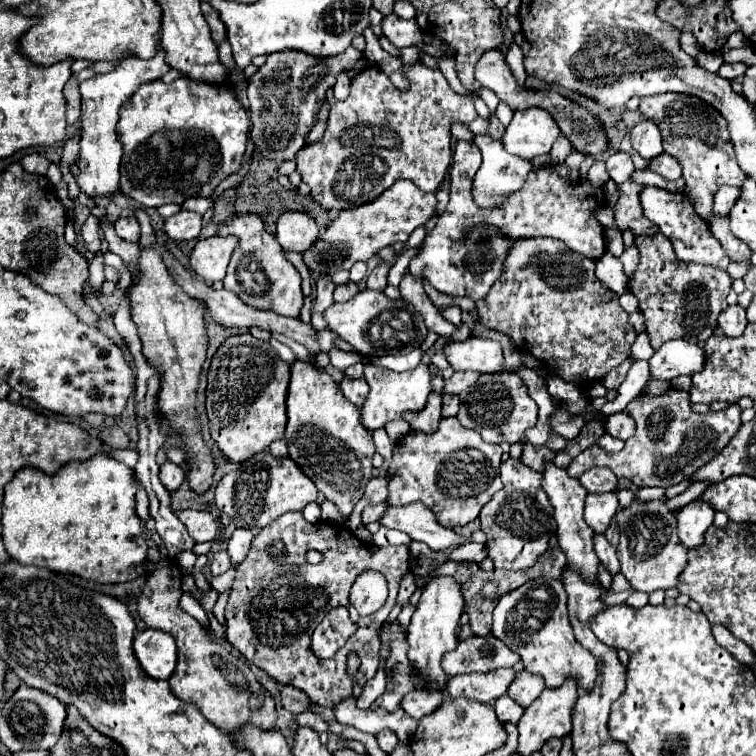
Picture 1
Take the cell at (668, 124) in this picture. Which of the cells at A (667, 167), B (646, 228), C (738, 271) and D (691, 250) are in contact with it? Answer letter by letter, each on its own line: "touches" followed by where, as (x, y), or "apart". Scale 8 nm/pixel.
A: touches (675, 160)
B: apart
C: touches (740, 261)
D: touches (708, 225)

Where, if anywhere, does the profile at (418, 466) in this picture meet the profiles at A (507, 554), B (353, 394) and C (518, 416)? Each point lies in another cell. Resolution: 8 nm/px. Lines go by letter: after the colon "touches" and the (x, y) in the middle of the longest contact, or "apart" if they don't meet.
A: touches (494, 492)
B: apart
C: touches (476, 431)

